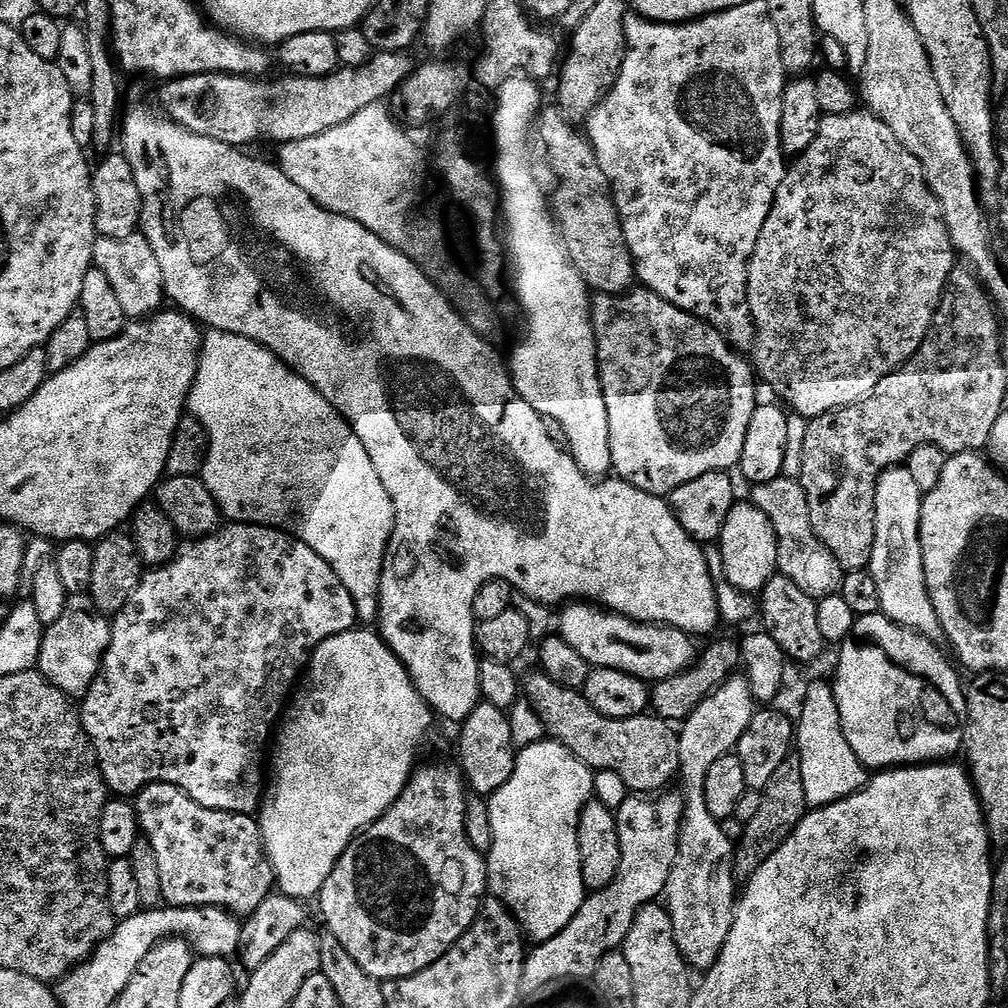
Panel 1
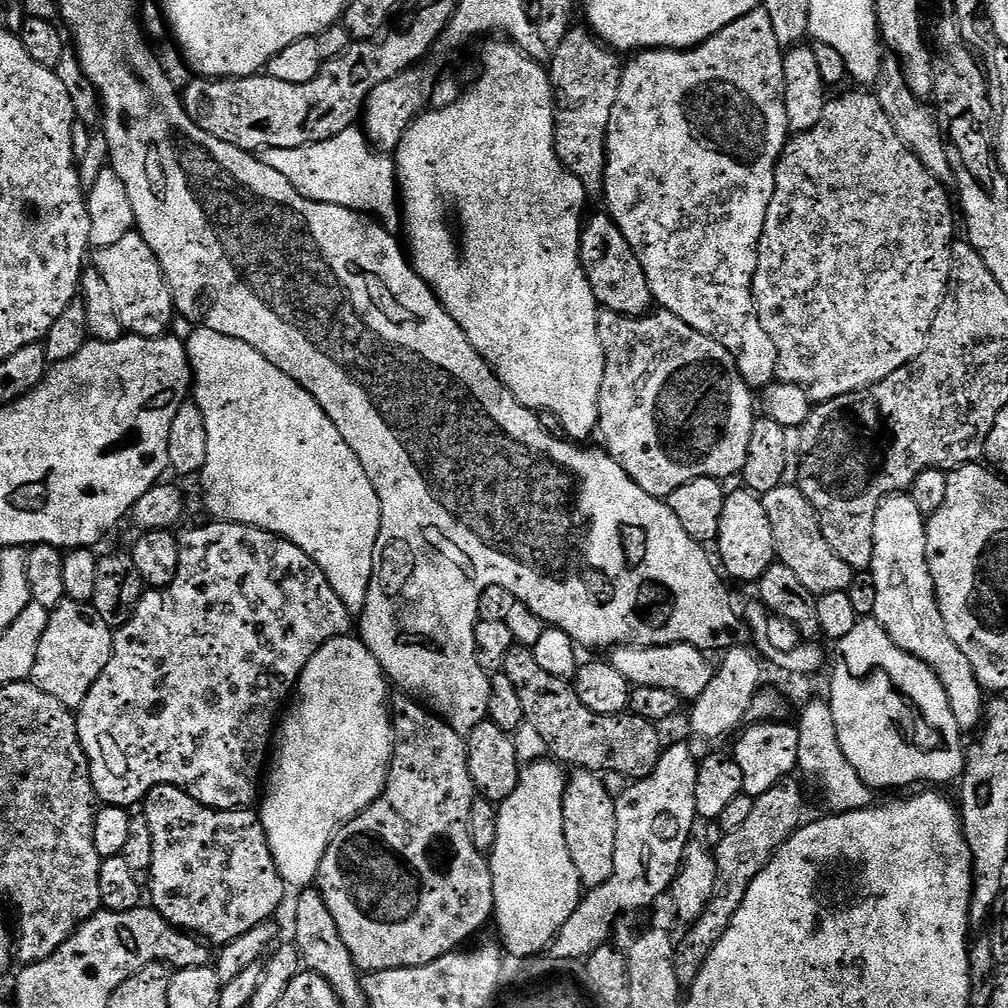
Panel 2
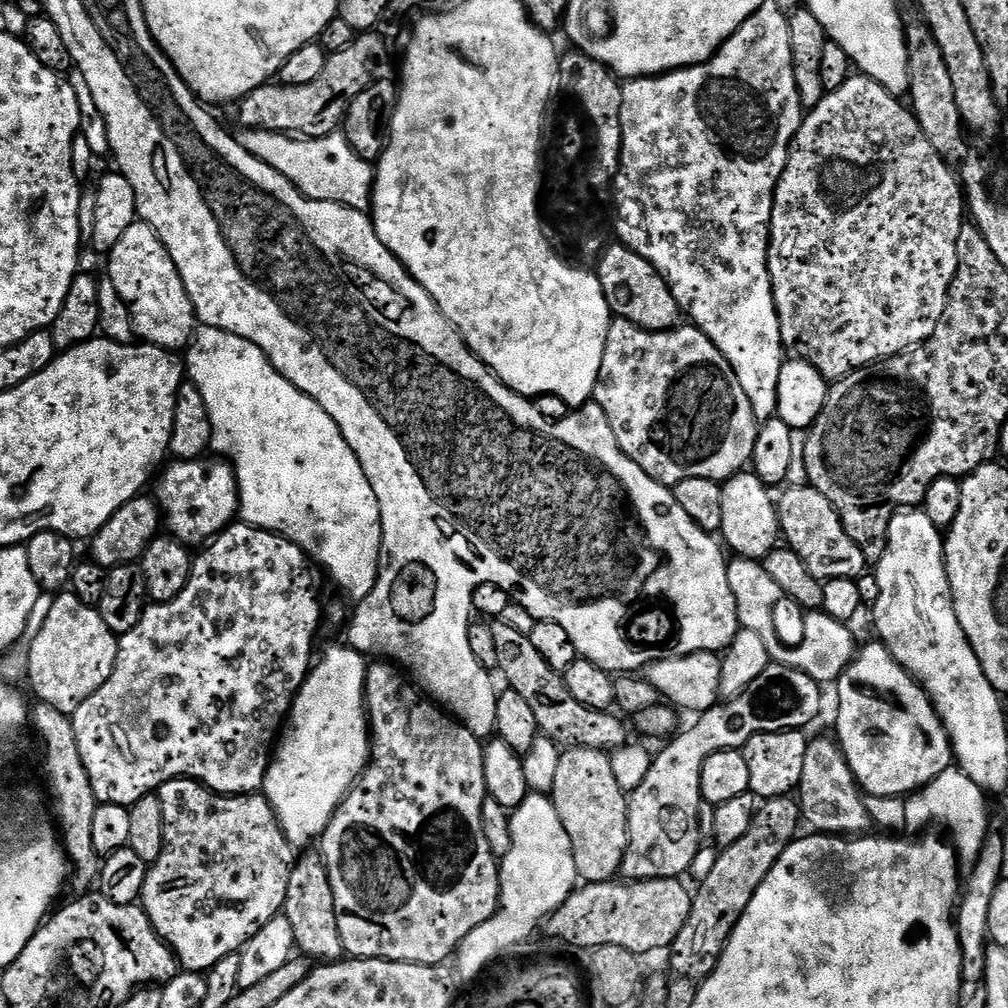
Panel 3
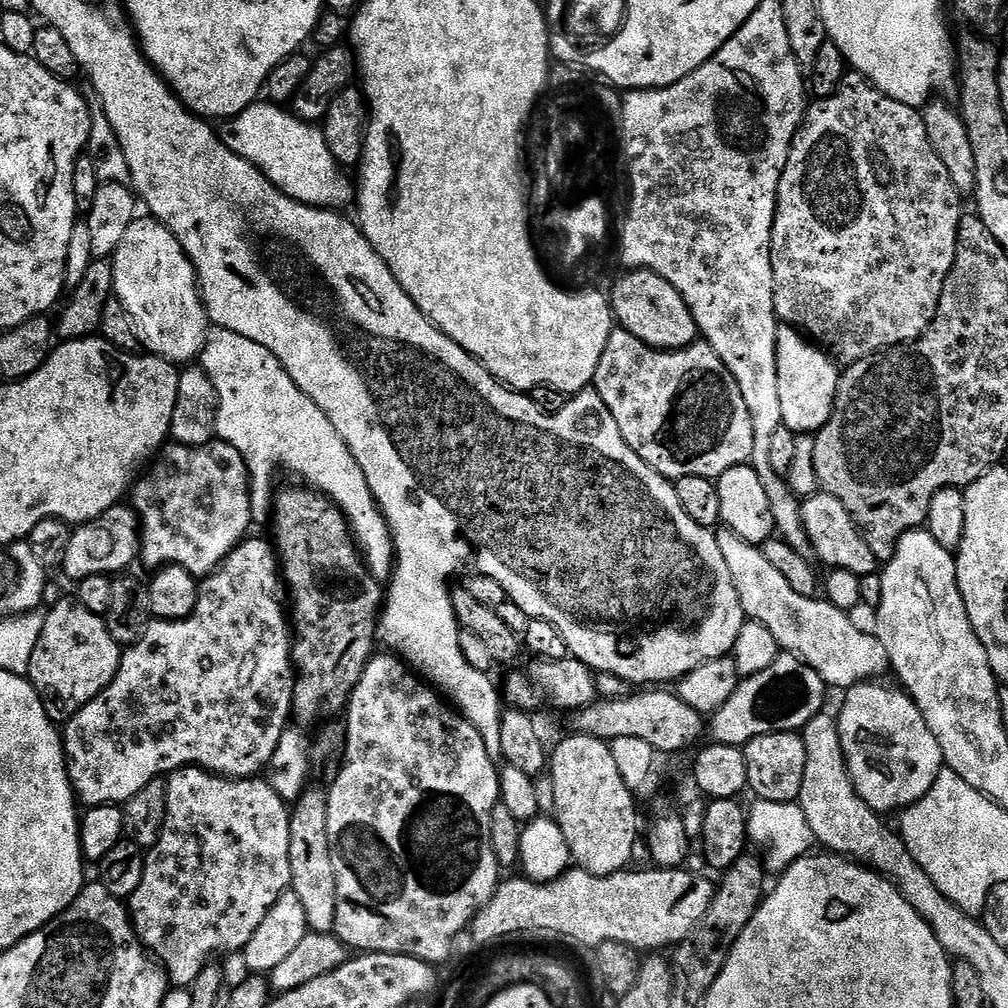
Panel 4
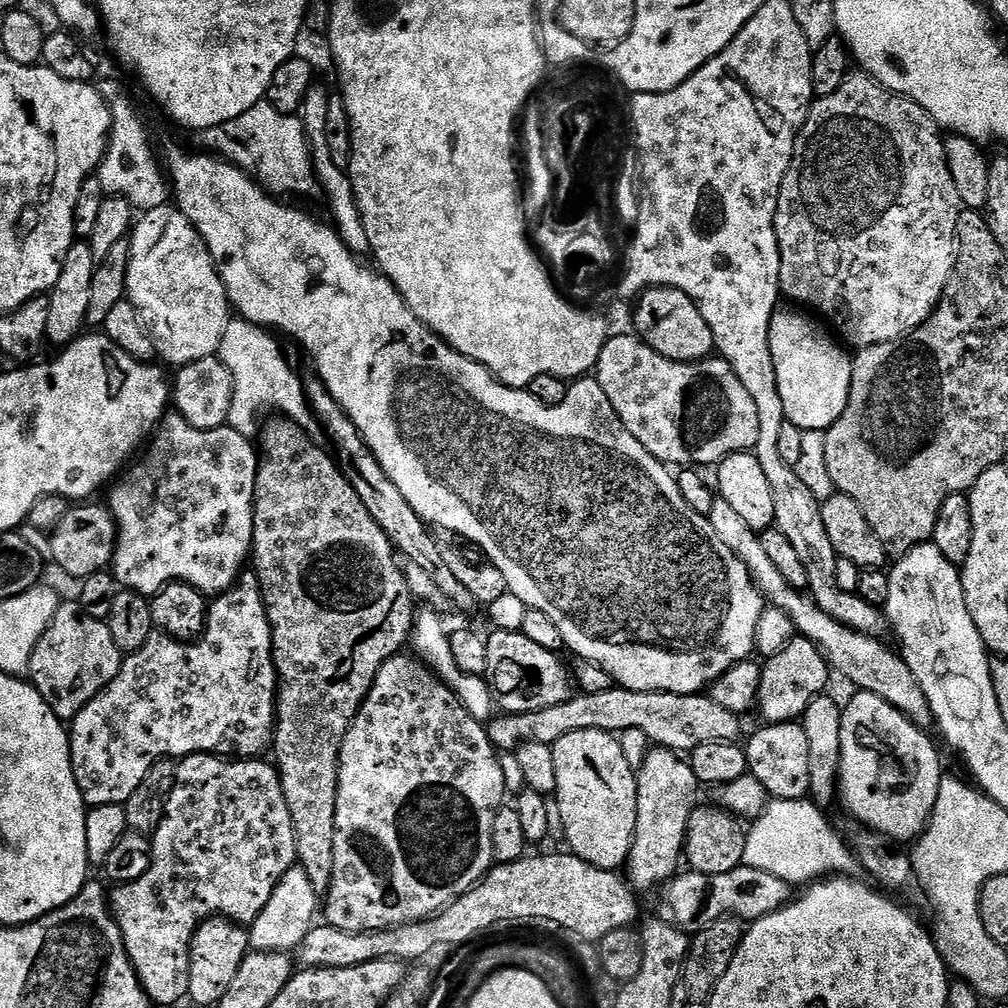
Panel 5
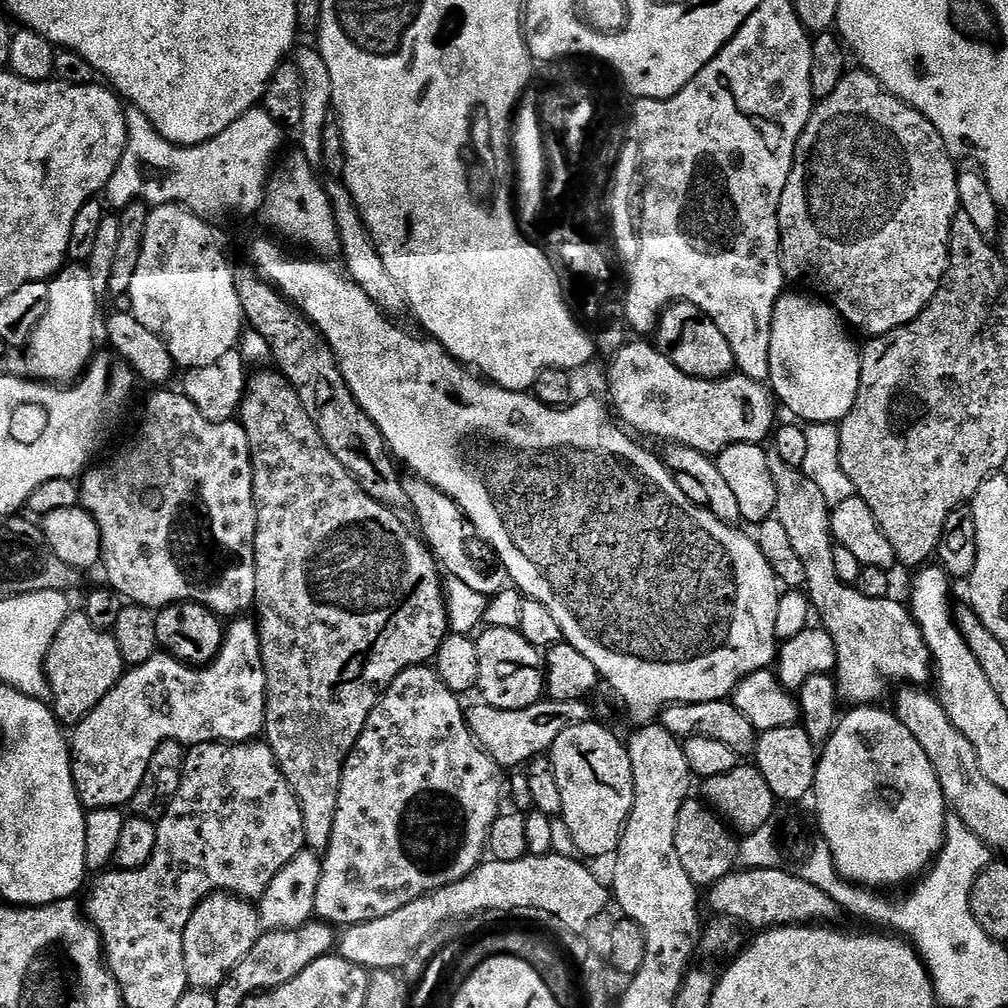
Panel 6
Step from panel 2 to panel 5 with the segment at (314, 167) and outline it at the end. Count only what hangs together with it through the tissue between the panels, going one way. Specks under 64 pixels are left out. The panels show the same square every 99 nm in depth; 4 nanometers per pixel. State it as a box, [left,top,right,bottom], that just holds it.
[198,102,317,198]

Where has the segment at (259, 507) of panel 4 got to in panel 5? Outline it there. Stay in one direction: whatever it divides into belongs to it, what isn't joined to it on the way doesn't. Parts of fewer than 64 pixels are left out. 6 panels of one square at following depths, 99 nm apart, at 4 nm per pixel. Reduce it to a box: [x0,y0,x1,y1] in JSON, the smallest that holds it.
[218,318,314,438]

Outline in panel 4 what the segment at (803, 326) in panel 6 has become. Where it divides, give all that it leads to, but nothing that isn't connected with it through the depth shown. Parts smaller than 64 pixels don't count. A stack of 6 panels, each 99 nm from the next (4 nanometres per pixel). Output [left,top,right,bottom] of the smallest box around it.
[776,326,841,434]

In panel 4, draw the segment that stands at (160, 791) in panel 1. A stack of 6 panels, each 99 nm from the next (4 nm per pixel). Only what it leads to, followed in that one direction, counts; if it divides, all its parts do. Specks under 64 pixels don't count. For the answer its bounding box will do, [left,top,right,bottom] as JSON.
[126,766,292,990]

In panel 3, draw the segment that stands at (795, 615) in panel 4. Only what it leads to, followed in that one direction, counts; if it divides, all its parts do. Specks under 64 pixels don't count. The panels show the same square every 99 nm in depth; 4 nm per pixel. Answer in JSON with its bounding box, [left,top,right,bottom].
[728,558,858,686]

